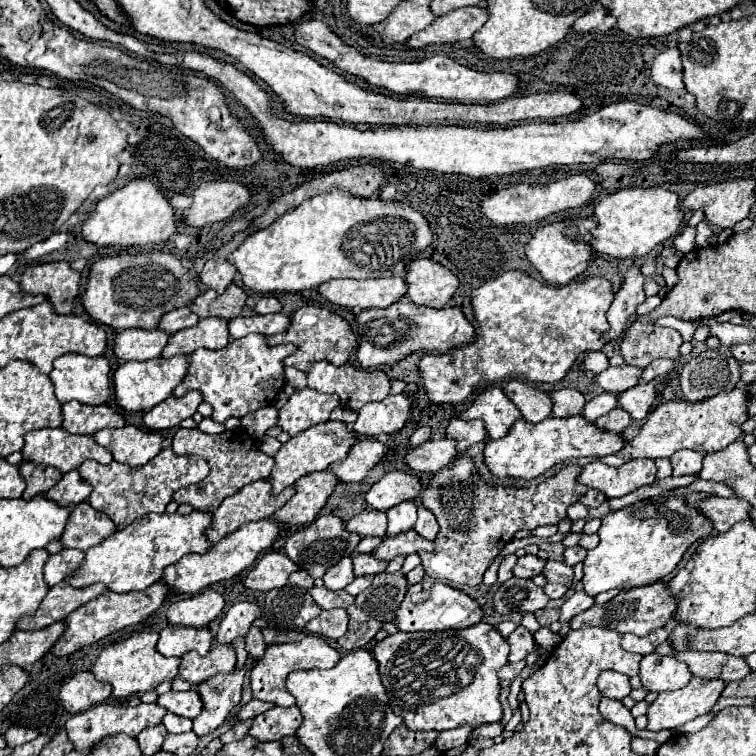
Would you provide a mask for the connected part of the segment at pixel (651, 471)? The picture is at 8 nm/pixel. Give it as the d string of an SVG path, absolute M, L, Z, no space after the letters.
M594 460L590 464L586 464L578 476L578 482L588 486L588 488L596 488L602 490L606 494L606 498L620 498L628 492L638 490L640 486L646 484L654 484L656 476L656 466L654 460L628 460L618 468L606 466L600 460Z

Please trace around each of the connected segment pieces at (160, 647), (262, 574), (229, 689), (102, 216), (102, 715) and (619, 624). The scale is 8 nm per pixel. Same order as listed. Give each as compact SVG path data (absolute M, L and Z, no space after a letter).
M170 626L160 632L156 650L162 656L184 656L190 650L208 654L212 646L212 634L206 628L188 628L188 626Z
M266 552L254 568L248 570L244 586L250 590L270 592L272 588L282 588L292 572L300 570L284 552Z
M248 656L242 668L234 668L230 674L216 674L198 684L198 694L202 698L202 712L192 720L194 722L192 730L198 736L214 732L234 710L234 706L242 698L244 674L252 668L252 664L254 658Z
M132 180L98 200L92 214L82 224L82 238L96 246L146 246L168 240L176 232L174 214L168 200L148 180Z
M98 704L88 708L86 712L74 714L68 722L66 722L66 730L68 730L68 738L74 742L76 750L86 752L88 748L96 746L96 742L100 742L100 738L108 736L108 734L130 734L136 736L140 734L140 730L148 728L148 726L156 726L162 722L166 710L158 704L138 704L134 708L130 706L120 706L120 704Z
M656 582L644 588L632 588L628 592L620 592L616 598L612 598L610 602L598 606L594 604L592 608L588 608L586 612L580 612L578 616L574 616L568 624L570 628L586 628L586 626L604 626L610 630L616 630L620 634L636 634L636 636L644 636L650 634L656 628L662 628L668 620L672 620L676 612L676 600L668 590L666 582Z

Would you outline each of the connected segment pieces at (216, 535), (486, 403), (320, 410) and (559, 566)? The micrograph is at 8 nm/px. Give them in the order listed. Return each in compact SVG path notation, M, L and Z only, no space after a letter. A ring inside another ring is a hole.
M260 480L244 486L232 498L226 498L220 508L212 514L212 524L206 530L210 544L216 544L220 538L238 530L244 522L256 522L270 518L278 508L284 506L294 494L294 488L288 486L278 496L270 496L270 482Z
M486 388L480 394L476 394L466 408L458 414L462 420L474 420L480 418L486 426L486 432L490 438L502 438L506 436L508 428L514 420L522 418L520 410L508 402L508 396L500 388Z
M310 388L296 390L278 410L278 426L290 436L296 436L310 426L326 422L338 404L336 394L322 394Z
M548 560L546 566L542 568L542 574L546 578L546 582L560 582L560 584L570 584L572 580L572 568L566 566L564 562L552 562Z

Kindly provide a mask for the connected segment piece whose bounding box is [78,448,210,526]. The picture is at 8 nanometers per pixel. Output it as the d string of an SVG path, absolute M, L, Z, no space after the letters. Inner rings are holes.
M164 448L156 458L140 468L132 468L120 462L110 462L102 466L96 460L86 460L78 468L78 472L92 486L92 494L88 498L90 506L106 514L116 526L128 526L144 514L164 512L166 506L172 502L172 494L180 488L204 480L210 472L210 466L200 456L178 456L170 448Z

